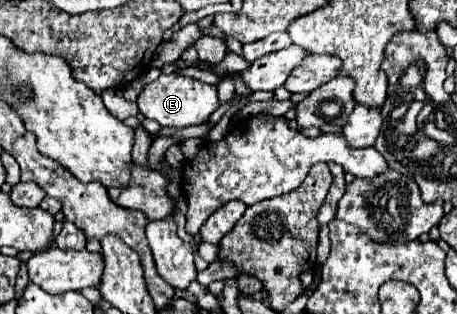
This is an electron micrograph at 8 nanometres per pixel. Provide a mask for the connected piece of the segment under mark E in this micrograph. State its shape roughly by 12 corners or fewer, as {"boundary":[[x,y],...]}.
{"boundary":[[182,74],[144,86],[138,108],[160,126],[202,124],[216,86]]}

